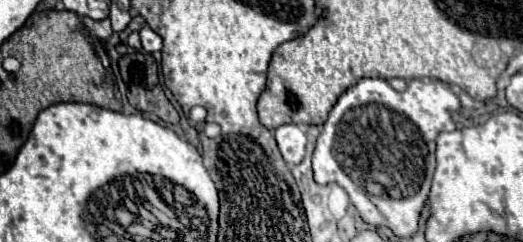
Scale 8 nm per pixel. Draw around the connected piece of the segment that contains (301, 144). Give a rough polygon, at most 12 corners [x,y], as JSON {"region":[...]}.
{"region":[[297,124],[275,130],[287,164],[305,156],[307,136]]}

